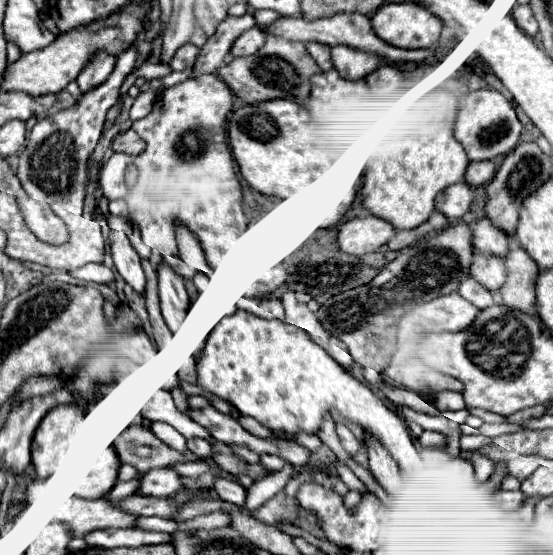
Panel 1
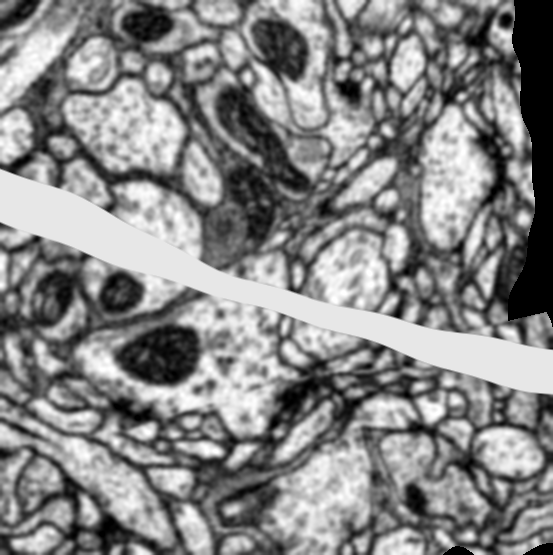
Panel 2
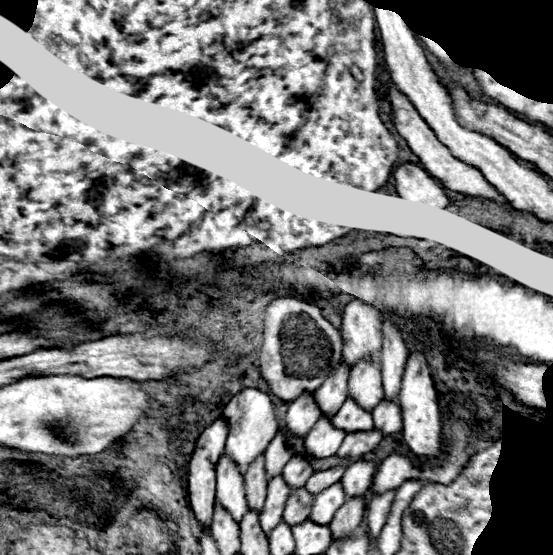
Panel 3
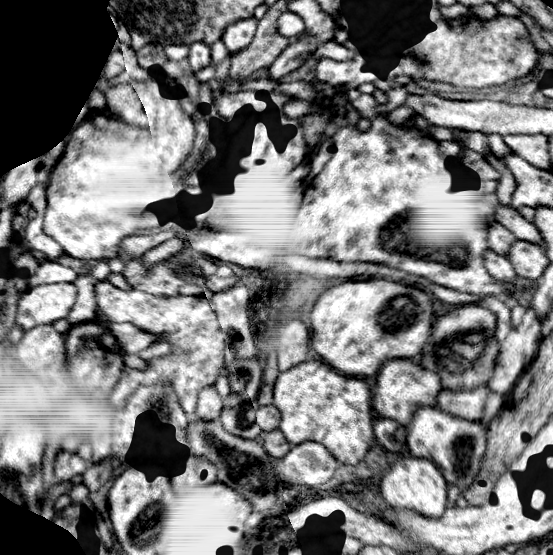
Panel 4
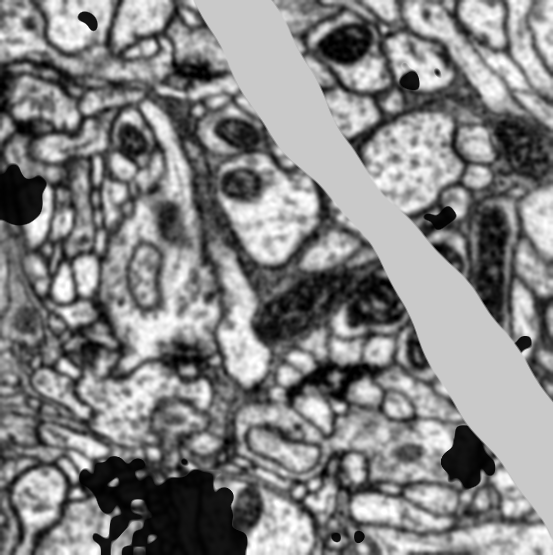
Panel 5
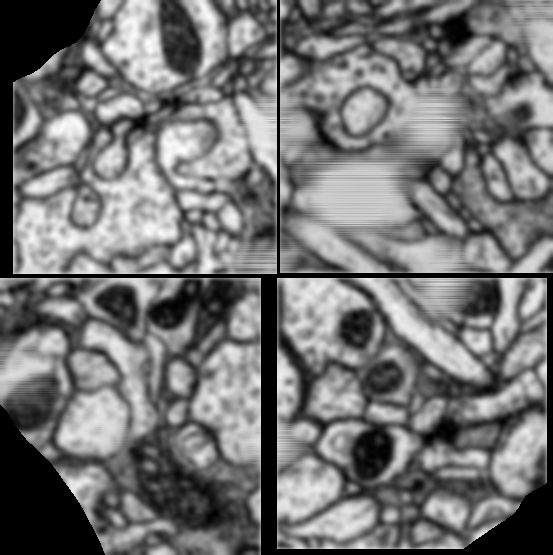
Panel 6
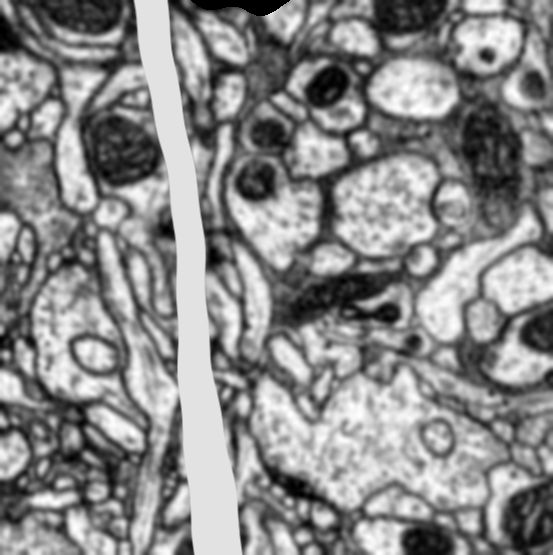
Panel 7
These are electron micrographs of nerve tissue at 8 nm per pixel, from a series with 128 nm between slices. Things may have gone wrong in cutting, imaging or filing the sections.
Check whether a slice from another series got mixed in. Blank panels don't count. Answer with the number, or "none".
3

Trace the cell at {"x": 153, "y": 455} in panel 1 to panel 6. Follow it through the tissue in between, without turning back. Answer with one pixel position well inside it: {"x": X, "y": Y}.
{"x": 355, "y": 5}

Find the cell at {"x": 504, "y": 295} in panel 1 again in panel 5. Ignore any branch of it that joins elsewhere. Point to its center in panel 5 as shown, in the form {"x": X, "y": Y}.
{"x": 544, "y": 281}

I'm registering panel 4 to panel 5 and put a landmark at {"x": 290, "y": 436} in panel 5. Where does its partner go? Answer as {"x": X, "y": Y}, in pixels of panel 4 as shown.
{"x": 180, "y": 282}

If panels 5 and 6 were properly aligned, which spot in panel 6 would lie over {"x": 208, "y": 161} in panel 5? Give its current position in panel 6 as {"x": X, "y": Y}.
{"x": 395, "y": 327}

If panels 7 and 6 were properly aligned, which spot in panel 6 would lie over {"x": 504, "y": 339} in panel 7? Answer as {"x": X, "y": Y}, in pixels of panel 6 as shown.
{"x": 58, "y": 376}

